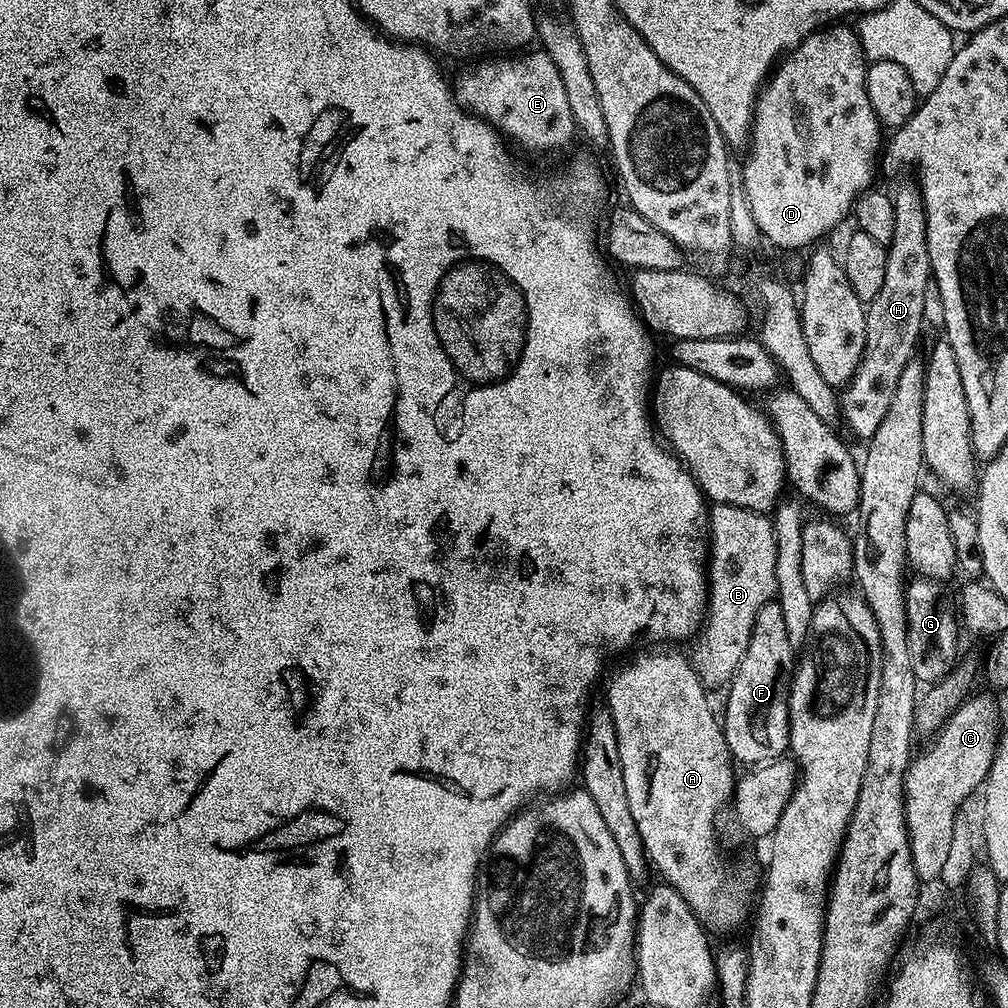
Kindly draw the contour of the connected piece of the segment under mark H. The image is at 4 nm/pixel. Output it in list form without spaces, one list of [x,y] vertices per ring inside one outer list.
[[[919,183],[900,184],[892,196],[894,206],[894,238],[886,246],[886,278],[882,290],[867,301],[866,342],[856,372],[839,393],[839,419],[861,442],[872,439],[874,430],[886,418],[890,402],[894,402],[894,390],[898,377],[906,370],[906,362],[917,353],[916,342],[920,327],[926,321],[923,314],[926,282],[932,279],[930,250],[926,246],[926,210]]]

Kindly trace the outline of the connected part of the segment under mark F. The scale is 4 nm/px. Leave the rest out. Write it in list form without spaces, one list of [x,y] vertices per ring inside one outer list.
[[[771,602],[762,606],[757,617],[754,618],[753,632],[750,634],[749,645],[745,654],[733,674],[731,683],[726,688],[728,701],[722,712],[722,727],[726,746],[730,754],[744,766],[762,765],[773,758],[780,758],[789,751],[788,747],[788,686],[790,683],[790,669],[794,664],[794,645],[790,636],[786,634],[786,621],[782,618],[779,603]]]

